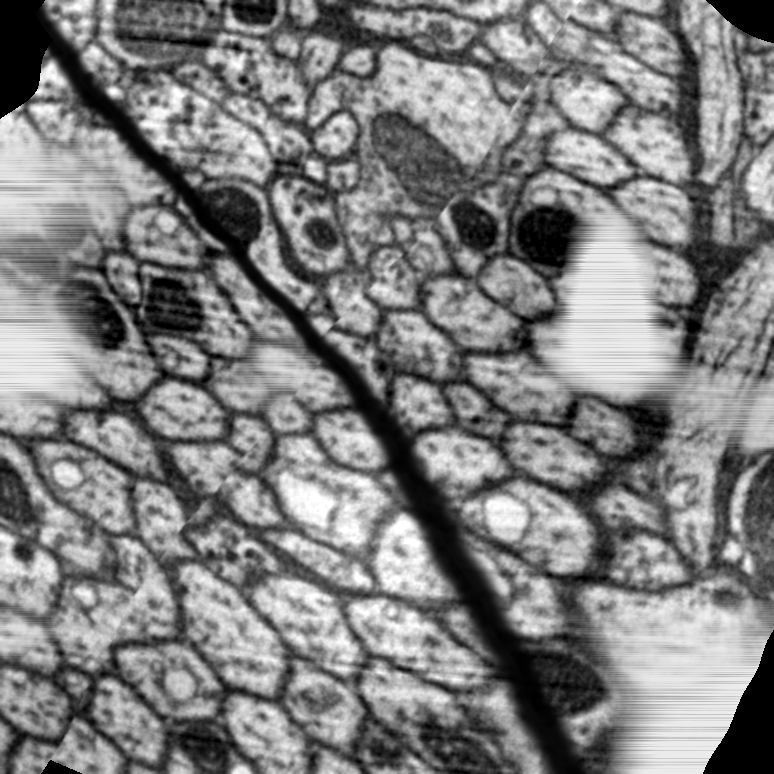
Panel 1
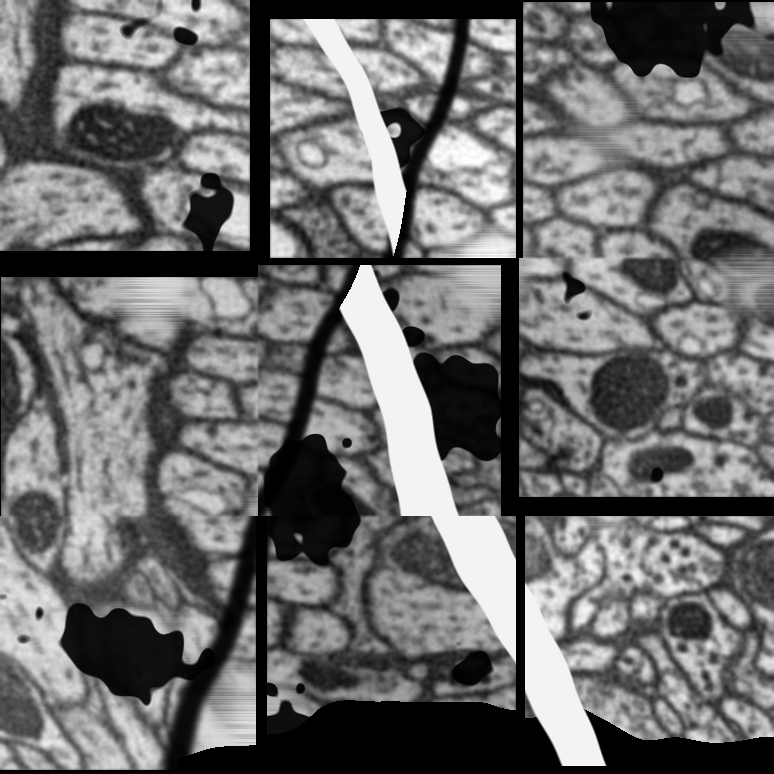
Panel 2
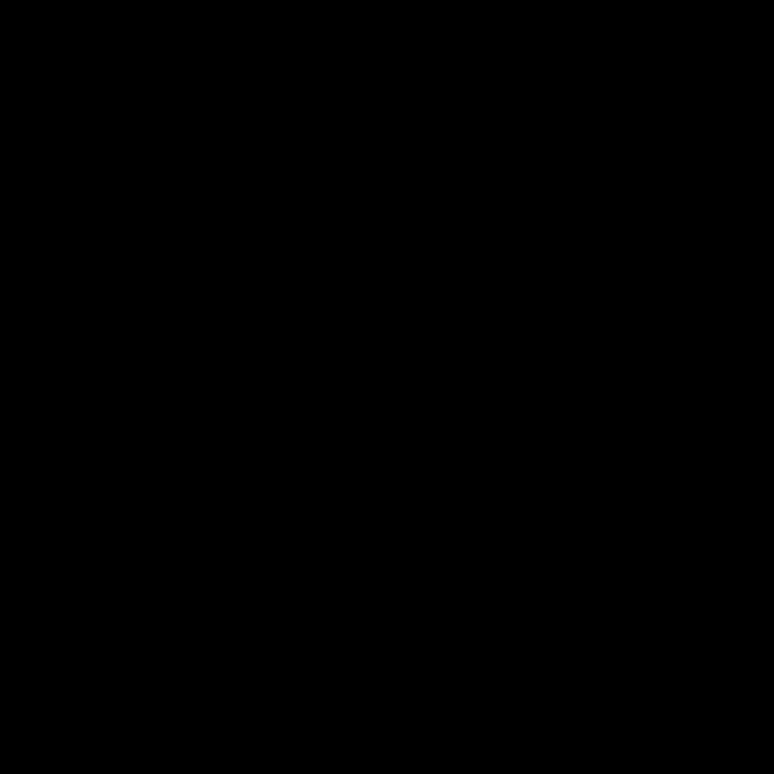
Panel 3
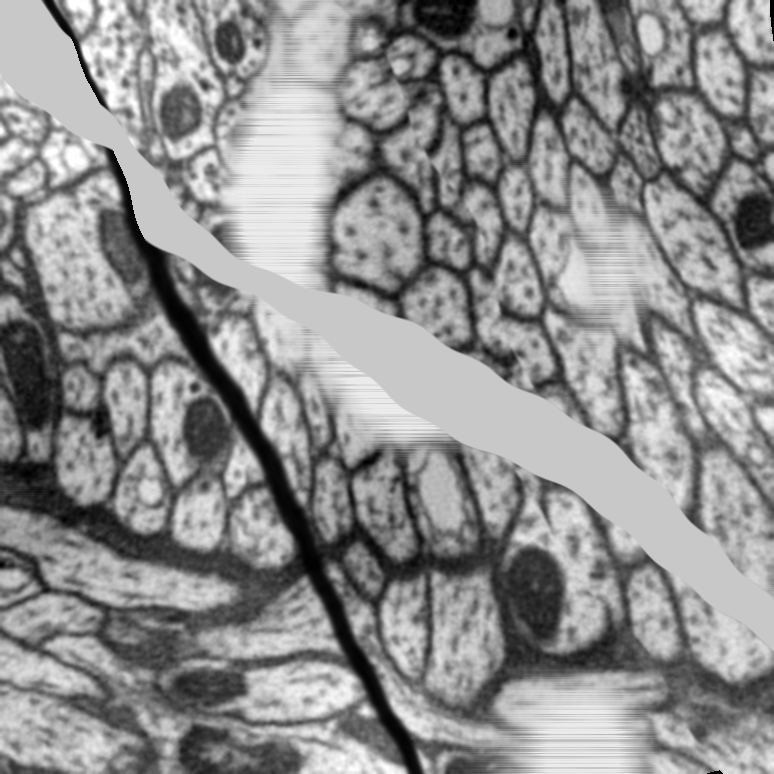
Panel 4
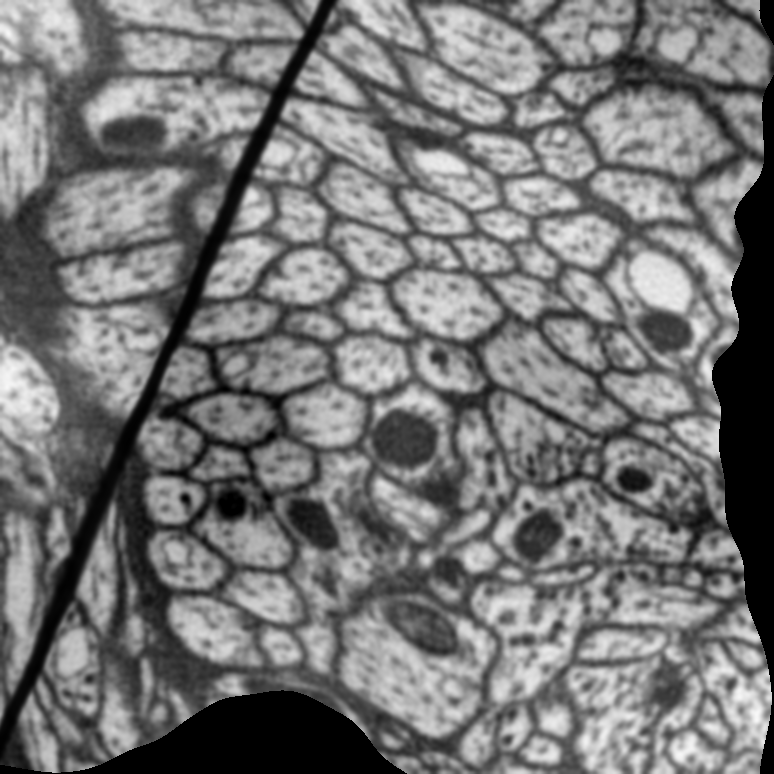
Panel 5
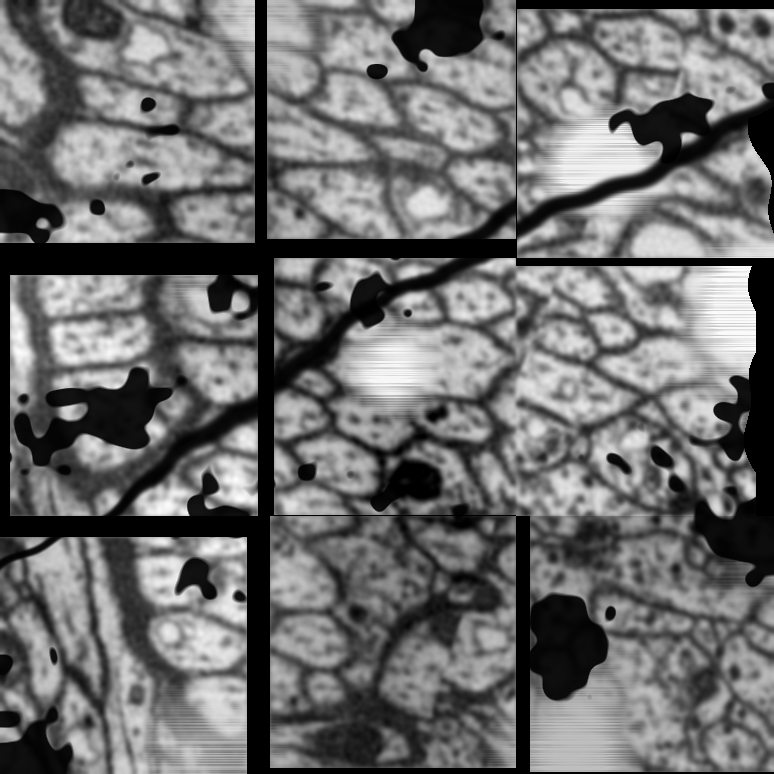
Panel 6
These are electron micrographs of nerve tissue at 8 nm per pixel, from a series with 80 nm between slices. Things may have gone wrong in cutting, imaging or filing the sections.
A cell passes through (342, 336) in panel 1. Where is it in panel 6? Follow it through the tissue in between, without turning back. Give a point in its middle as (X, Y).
(446, 361)

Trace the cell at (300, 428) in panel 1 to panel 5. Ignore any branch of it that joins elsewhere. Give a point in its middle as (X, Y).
(502, 224)

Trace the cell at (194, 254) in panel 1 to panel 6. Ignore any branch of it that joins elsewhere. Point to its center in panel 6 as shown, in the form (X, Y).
(658, 362)

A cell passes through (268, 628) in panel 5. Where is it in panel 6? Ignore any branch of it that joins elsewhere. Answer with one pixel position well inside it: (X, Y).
(323, 690)

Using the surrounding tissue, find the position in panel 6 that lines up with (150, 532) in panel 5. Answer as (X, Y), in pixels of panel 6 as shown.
(137, 619)

